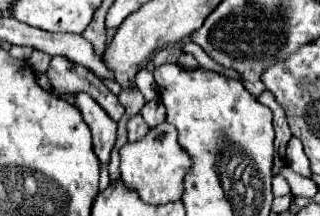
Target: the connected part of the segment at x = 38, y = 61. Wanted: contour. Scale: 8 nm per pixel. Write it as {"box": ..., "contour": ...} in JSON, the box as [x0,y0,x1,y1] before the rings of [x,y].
{"box":[28,52,52,72],"contour":[[[34,52],[28,62],[30,62],[30,66],[32,66],[36,72],[46,72],[46,68],[48,68],[48,64],[50,64],[50,58],[52,58],[52,56],[46,56],[46,54],[42,54],[42,52]]]}

